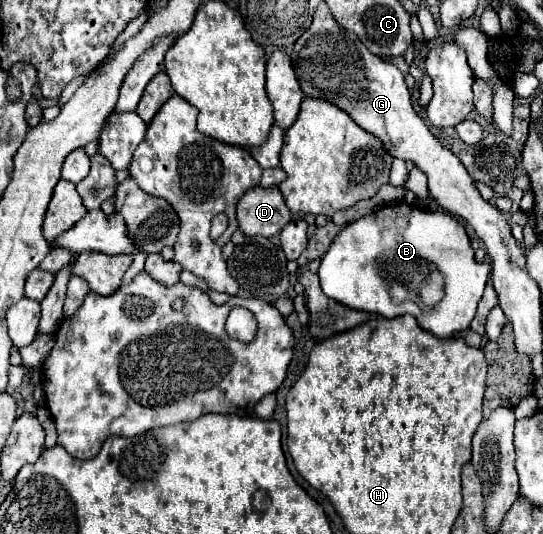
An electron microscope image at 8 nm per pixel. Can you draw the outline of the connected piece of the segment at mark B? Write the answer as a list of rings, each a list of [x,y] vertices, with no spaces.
[[[399,200],[347,224],[333,240],[317,274],[323,292],[347,308],[383,318],[411,314],[423,330],[437,338],[451,338],[469,328],[491,274],[491,264],[479,264],[475,260],[475,250],[471,248],[467,232],[453,216],[441,210],[421,210],[419,206]]]

